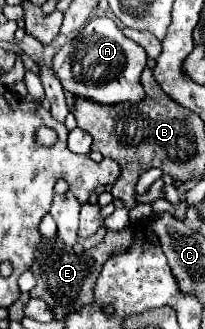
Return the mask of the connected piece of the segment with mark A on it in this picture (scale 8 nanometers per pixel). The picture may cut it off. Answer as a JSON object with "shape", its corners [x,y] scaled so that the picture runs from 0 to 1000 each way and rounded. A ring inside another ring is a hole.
{"shape":[[[473,52],[424,70],[424,82],[259,179],[268,228],[298,258],[356,289],[415,289],[473,313],[561,319],[561,313],[668,313],[707,295],[688,264],[688,216],[707,210],[717,167],[688,137],[620,119],[590,88],[532,52]]]}

